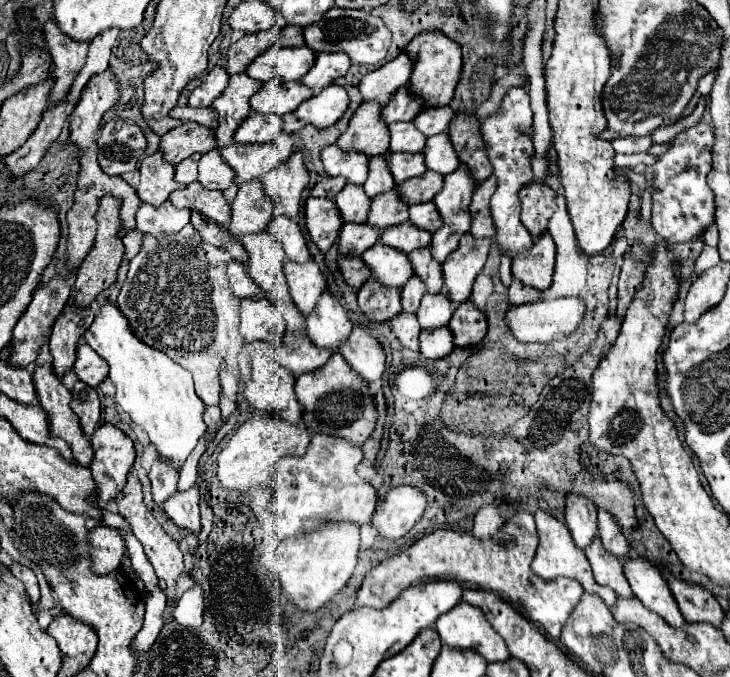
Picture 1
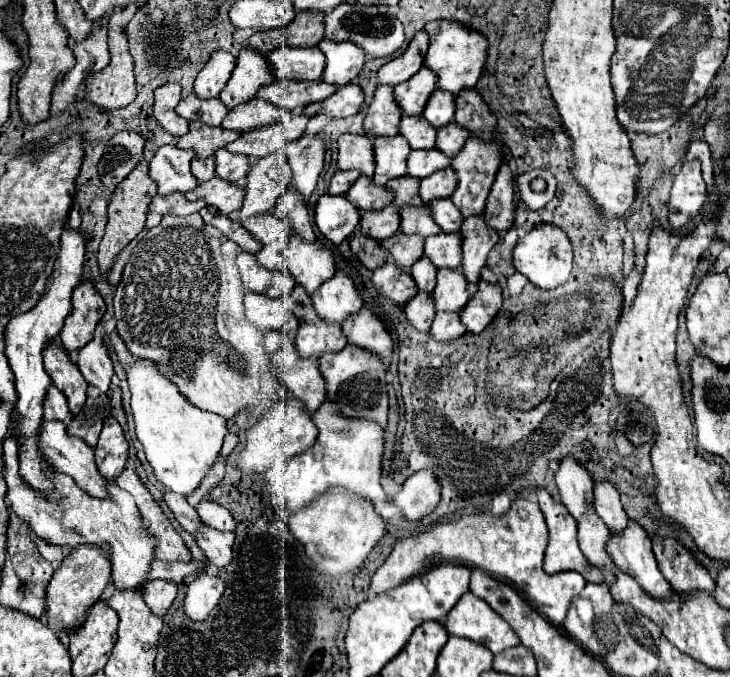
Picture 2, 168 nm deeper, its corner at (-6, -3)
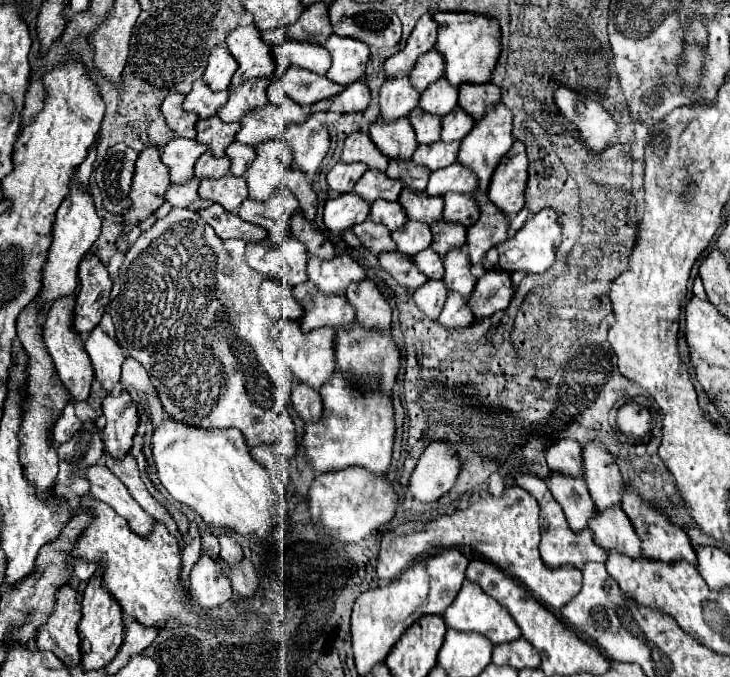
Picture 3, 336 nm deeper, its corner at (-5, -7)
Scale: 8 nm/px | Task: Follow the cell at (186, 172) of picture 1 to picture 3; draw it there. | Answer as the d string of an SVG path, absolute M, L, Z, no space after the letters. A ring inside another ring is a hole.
M209 151L203 153L195 163L195 177L197 179L217 179L227 175L229 171L229 159L227 157L213 157Z

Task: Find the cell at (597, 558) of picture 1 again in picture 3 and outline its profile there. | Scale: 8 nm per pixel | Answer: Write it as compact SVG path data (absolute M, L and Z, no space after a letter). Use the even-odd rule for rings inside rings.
M551 473L547 485L553 497L557 499L557 503L563 507L569 527L573 531L583 531L589 525L589 519L597 515L595 503L589 497L585 481Z

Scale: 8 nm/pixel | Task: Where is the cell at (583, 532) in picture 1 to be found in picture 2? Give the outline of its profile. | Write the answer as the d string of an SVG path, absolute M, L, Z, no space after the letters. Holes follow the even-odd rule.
M564 457L554 477L560 489L562 503L574 519L580 519L580 515L584 515L592 507L594 481L590 473L574 457Z

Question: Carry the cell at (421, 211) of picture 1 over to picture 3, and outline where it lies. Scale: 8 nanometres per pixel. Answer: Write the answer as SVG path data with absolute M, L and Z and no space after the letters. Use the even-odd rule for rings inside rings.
M449 193L443 197L445 199L445 211L443 211L443 219L447 223L461 223L465 227L473 225L477 221L479 209L475 205L475 199L471 195L457 195L457 193Z

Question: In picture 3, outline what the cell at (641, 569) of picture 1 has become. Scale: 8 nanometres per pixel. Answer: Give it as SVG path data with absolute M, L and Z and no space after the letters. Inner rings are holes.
M613 507L611 511L599 513L589 521L589 529L595 535L595 543L605 551L621 551L633 559L641 559L641 539L633 531L629 517L621 511L621 507Z

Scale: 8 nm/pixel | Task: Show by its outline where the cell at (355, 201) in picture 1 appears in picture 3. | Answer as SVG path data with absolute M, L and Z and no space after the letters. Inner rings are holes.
M373 169L365 171L365 175L355 185L355 193L359 197L363 197L367 203L373 203L377 199L397 201L401 189L403 189L403 183L401 181L387 179L385 173L373 171Z

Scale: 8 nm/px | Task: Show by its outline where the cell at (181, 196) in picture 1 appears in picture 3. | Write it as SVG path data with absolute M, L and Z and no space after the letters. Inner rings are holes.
M233 175L221 179L203 179L197 193L201 195L201 199L209 199L213 203L223 205L223 209L229 213L237 213L241 203L249 197L245 179Z

